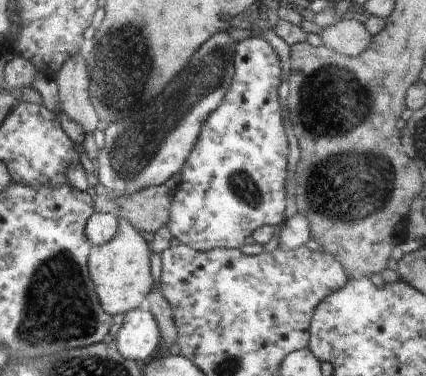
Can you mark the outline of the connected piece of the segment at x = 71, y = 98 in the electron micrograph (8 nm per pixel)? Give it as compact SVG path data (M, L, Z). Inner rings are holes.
M75 53L69 57L56 77L61 112L77 123L85 134L97 129L99 117L89 99L89 73L85 57Z

